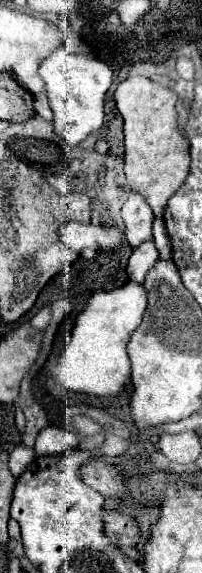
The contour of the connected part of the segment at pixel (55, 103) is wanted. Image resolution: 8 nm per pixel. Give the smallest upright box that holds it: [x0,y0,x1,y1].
[39,45,112,145]

